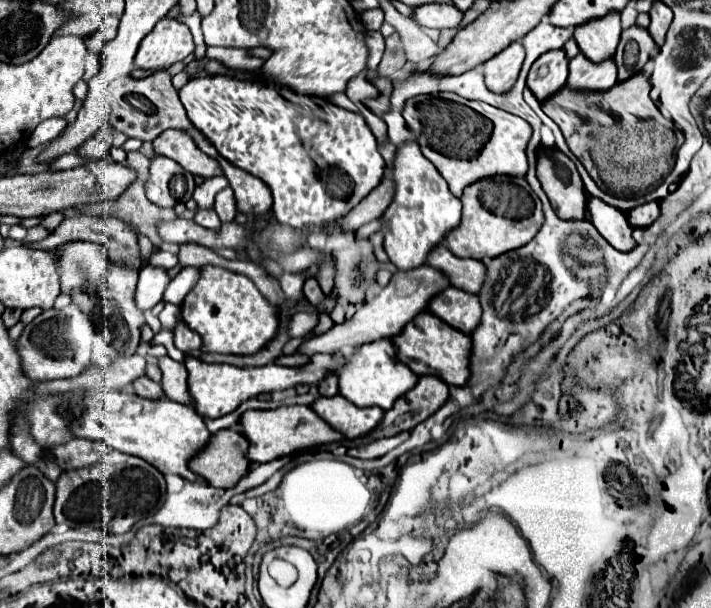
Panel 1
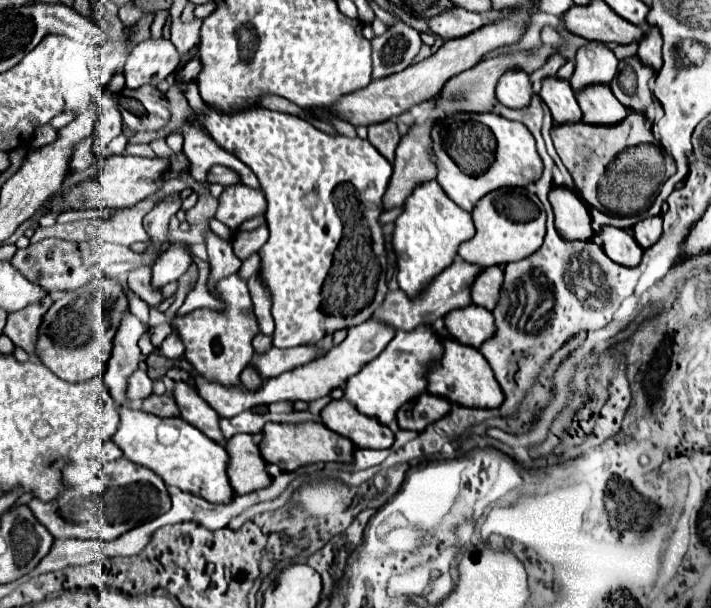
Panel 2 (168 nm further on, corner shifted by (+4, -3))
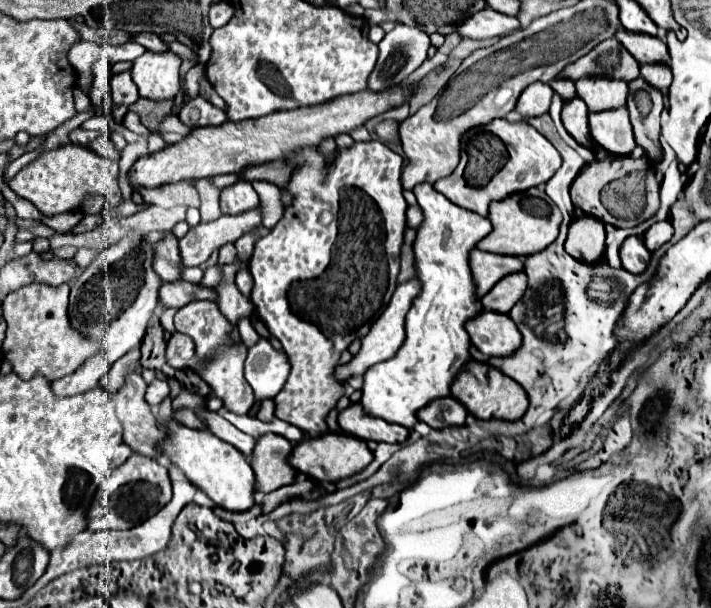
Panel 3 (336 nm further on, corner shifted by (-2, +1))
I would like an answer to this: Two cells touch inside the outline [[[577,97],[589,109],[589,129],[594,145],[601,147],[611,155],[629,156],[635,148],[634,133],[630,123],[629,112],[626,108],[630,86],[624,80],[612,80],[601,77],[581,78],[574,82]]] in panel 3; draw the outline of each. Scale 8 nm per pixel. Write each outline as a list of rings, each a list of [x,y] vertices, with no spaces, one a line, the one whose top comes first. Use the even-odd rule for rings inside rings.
[[[588,77],[574,84],[577,97],[583,100],[590,113],[616,110],[627,105],[630,86],[624,80]]]
[[[626,107],[589,113],[588,122],[594,145],[611,155],[629,156],[633,152],[636,145]]]

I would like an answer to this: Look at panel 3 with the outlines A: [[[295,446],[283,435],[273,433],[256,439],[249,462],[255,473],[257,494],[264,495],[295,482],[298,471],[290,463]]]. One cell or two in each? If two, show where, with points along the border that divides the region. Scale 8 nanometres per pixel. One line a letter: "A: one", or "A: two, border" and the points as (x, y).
A: one

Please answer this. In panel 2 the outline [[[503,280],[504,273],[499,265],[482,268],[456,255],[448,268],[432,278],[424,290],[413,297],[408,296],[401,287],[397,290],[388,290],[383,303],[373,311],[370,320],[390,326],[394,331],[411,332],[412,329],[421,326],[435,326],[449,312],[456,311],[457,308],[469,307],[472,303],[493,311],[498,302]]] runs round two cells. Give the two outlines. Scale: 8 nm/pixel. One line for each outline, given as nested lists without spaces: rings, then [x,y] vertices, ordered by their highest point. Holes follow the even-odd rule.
[[[456,255],[448,268],[443,269],[440,274],[432,278],[424,290],[413,297],[408,296],[405,291],[401,290],[401,287],[397,290],[388,290],[383,303],[376,308],[376,311],[373,311],[370,320],[390,326],[394,331],[404,332],[411,332],[412,329],[421,326],[435,326],[449,312],[456,311],[457,308],[469,307],[472,304],[470,287],[472,287],[473,279],[480,275],[481,269],[481,266],[471,264]]]
[[[499,265],[482,268],[480,275],[473,279],[472,287],[470,287],[471,302],[493,311],[498,302],[503,280],[504,273]]]

